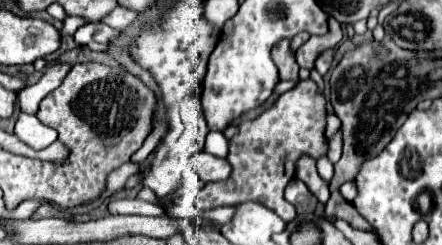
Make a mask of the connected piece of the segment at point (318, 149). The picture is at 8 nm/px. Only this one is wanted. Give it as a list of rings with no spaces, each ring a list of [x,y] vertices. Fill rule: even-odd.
[[[312,79],[300,81],[294,89],[280,95],[280,99],[254,121],[240,123],[240,133],[230,141],[228,161],[232,173],[224,181],[208,183],[198,197],[198,209],[214,209],[224,205],[238,205],[244,201],[256,201],[272,209],[280,219],[294,221],[296,211],[284,199],[284,187],[294,179],[294,163],[300,155],[314,159],[326,155],[328,145],[324,139],[326,127],[326,99],[316,93]]]

